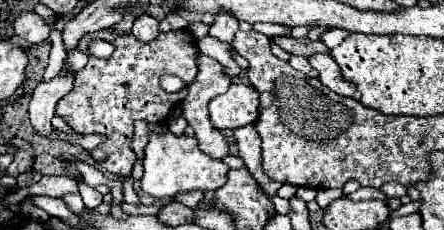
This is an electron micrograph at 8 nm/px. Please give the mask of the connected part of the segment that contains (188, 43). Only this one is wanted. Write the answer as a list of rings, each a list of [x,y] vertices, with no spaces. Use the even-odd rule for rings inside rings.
[[[102,29],[88,33],[88,37],[80,41],[78,49],[88,55],[88,65],[76,73],[74,89],[58,101],[56,113],[70,125],[72,131],[80,135],[104,135],[106,141],[92,149],[90,157],[102,171],[126,177],[132,173],[132,167],[136,163],[136,155],[130,149],[134,121],[166,121],[172,105],[180,103],[186,97],[186,87],[178,93],[166,93],[160,87],[160,77],[166,73],[178,75],[184,85],[190,85],[196,77],[196,41],[186,29],[160,33],[150,43],[142,43],[134,35],[116,35],[110,29]],[[94,39],[110,41],[116,47],[112,57],[94,57],[90,53],[90,41]]]

